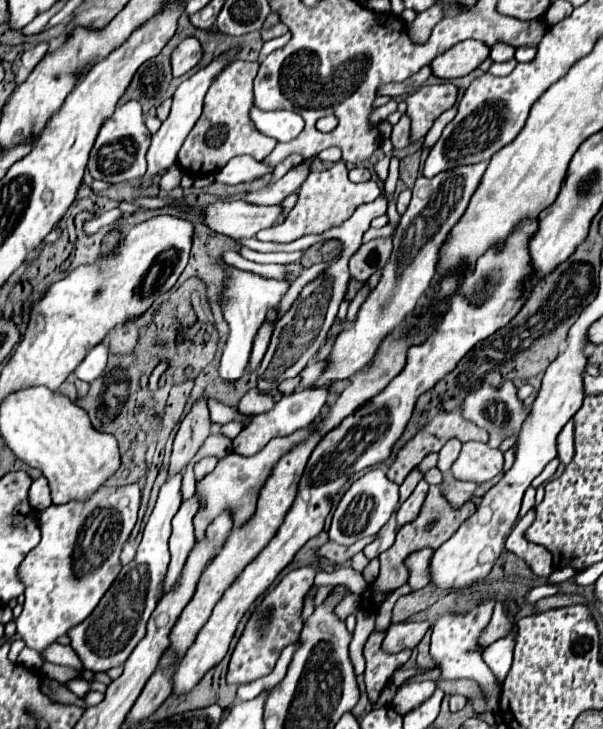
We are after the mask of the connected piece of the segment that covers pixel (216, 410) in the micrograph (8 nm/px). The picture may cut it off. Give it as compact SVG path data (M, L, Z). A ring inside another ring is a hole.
M216 397L208 399L208 407L210 407L210 419L212 419L212 423L216 423L216 425L230 423L232 419L240 419L240 421L248 421L248 423L250 423L250 417L240 415L234 407L224 405L224 403L218 401ZM214 401L216 401L216 403L214 403ZM232 415L234 415L234 417L232 417Z

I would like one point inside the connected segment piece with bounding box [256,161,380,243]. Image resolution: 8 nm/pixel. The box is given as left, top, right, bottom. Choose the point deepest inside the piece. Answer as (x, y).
(326, 199)

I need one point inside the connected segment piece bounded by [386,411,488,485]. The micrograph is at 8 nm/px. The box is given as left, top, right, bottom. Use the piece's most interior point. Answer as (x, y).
(437, 432)

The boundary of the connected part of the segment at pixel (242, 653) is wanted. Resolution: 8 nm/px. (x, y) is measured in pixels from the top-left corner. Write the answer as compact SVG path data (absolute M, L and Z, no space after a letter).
M310 565L300 567L300 569L290 571L286 577L282 577L282 581L266 593L262 603L252 611L252 615L244 627L244 633L230 657L232 667L228 665L228 675L226 675L228 683L244 685L244 683L250 683L250 681L256 681L256 679L268 675L274 669L280 651L286 645L296 641L296 635L302 627L302 603L304 603L306 593L314 585L314 577L316 577L314 567L310 567Z

